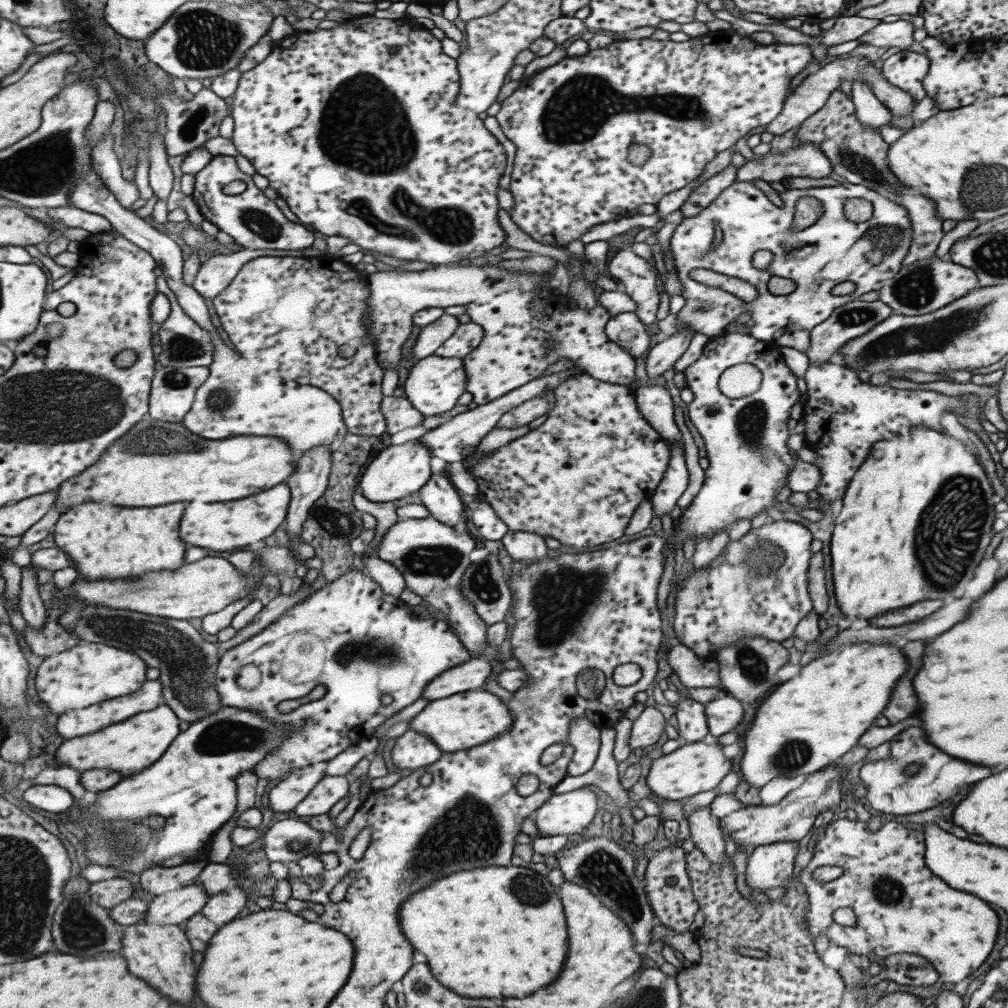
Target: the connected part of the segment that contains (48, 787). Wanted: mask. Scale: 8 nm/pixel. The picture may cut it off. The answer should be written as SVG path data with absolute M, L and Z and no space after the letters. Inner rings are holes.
M36 784L28 787L22 794L22 799L33 808L59 813L73 802L73 796L60 786L54 784Z

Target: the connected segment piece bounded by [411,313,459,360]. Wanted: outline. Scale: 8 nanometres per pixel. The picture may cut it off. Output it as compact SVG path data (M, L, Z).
M443 313L437 320L427 326L420 327L420 332L411 346L411 356L417 360L425 358L453 334L454 328L459 324L455 316Z

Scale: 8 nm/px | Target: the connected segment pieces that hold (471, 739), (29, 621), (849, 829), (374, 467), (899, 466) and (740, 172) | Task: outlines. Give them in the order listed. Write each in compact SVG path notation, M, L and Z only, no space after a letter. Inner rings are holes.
M475 689L430 700L419 714L413 716L408 728L424 734L442 753L451 753L470 749L506 733L512 720L505 703L499 701L497 696L483 689Z
M27 567L21 568L22 585L19 586L19 611L26 624L38 629L45 622L45 608L38 596L38 585L33 571Z
M844 817L826 824L814 833L813 856L809 857L798 877L807 895L804 926L808 935L813 939L823 932L831 942L843 946L855 961L859 956L865 956L870 963L889 954L909 952L917 956L921 954L921 958L933 964L939 982L953 984L967 978L981 966L995 944L997 914L983 900L959 890L951 890L925 866L923 833L904 828L897 821L885 822L875 831L869 831L864 823ZM819 866L839 866L842 874L828 882L815 881L811 878L811 872ZM845 906L853 911L853 926L841 926L831 919L834 910Z
M418 439L406 441L402 445L389 445L379 452L365 468L358 487L369 502L401 501L404 496L419 490L428 481L430 452L418 442Z
M915 425L895 438L874 442L845 489L831 533L831 576L839 612L847 618L871 618L909 606L915 600L959 598L959 586L971 580L993 535L994 500L983 468L970 459L969 452L957 438Z
M801 143L785 153L773 152L771 155L754 156L753 161L745 161L737 169L736 181L783 182L791 177L830 178L833 177L833 171L831 163L817 145Z

